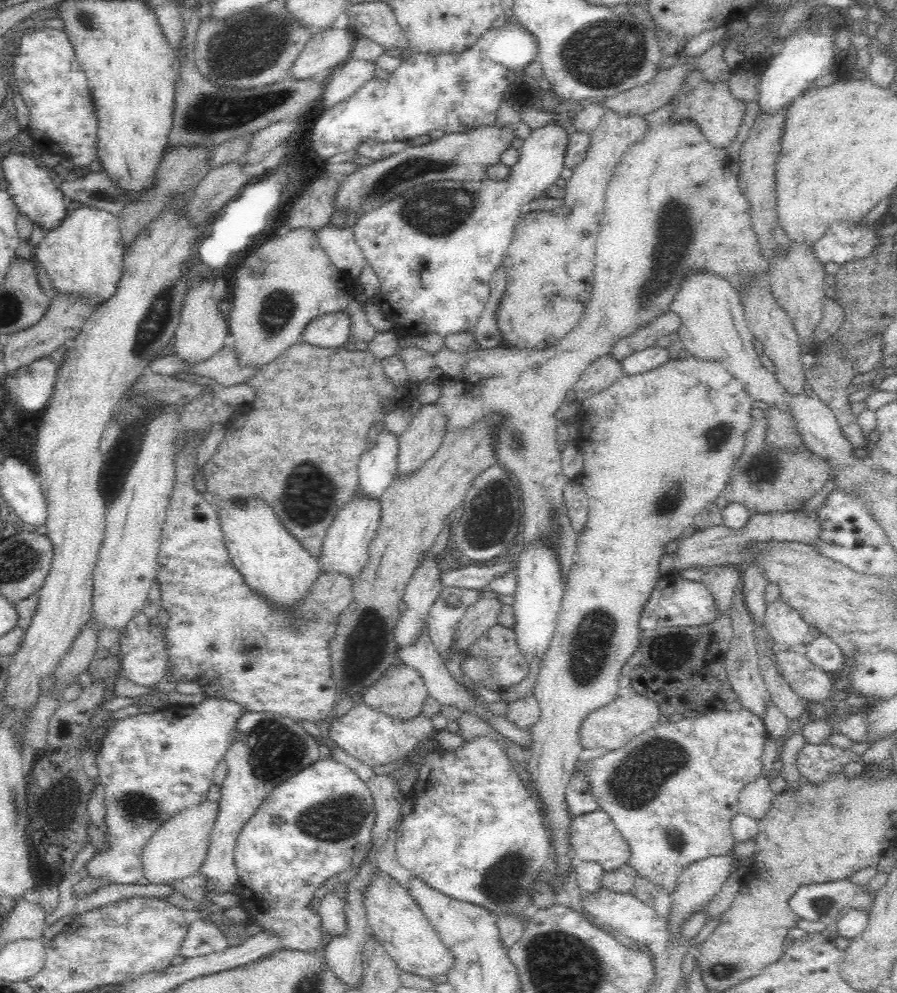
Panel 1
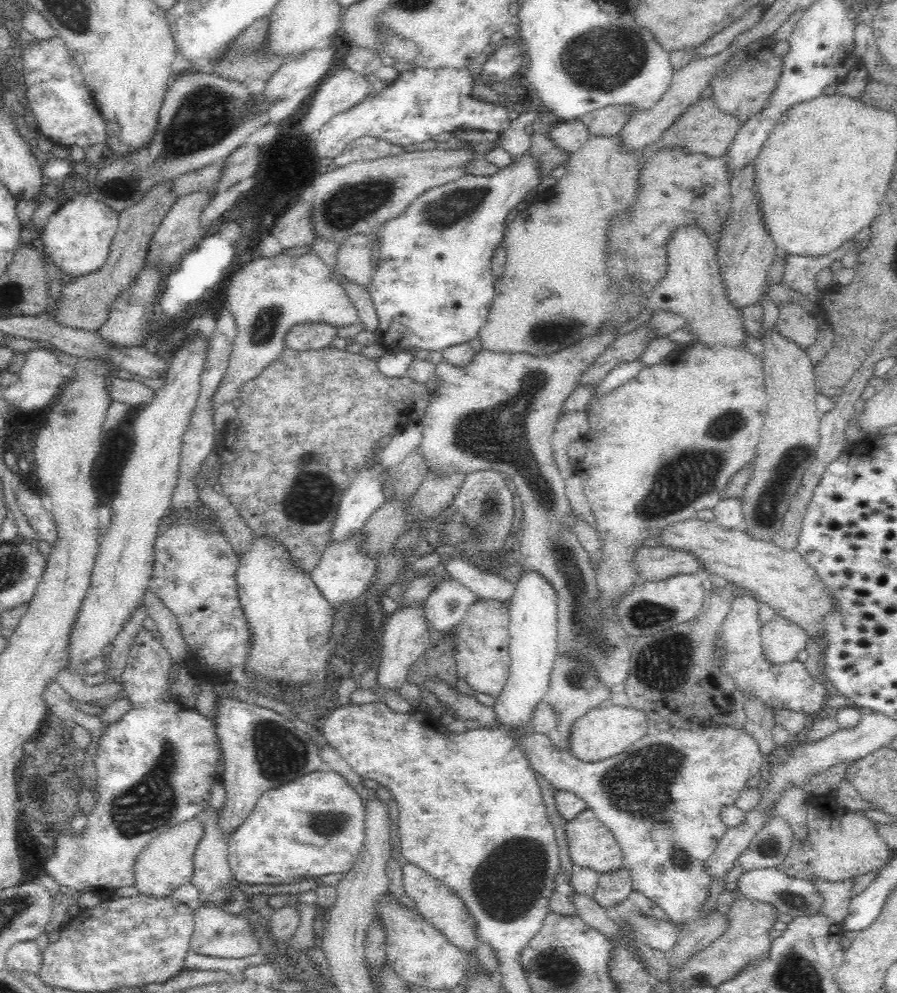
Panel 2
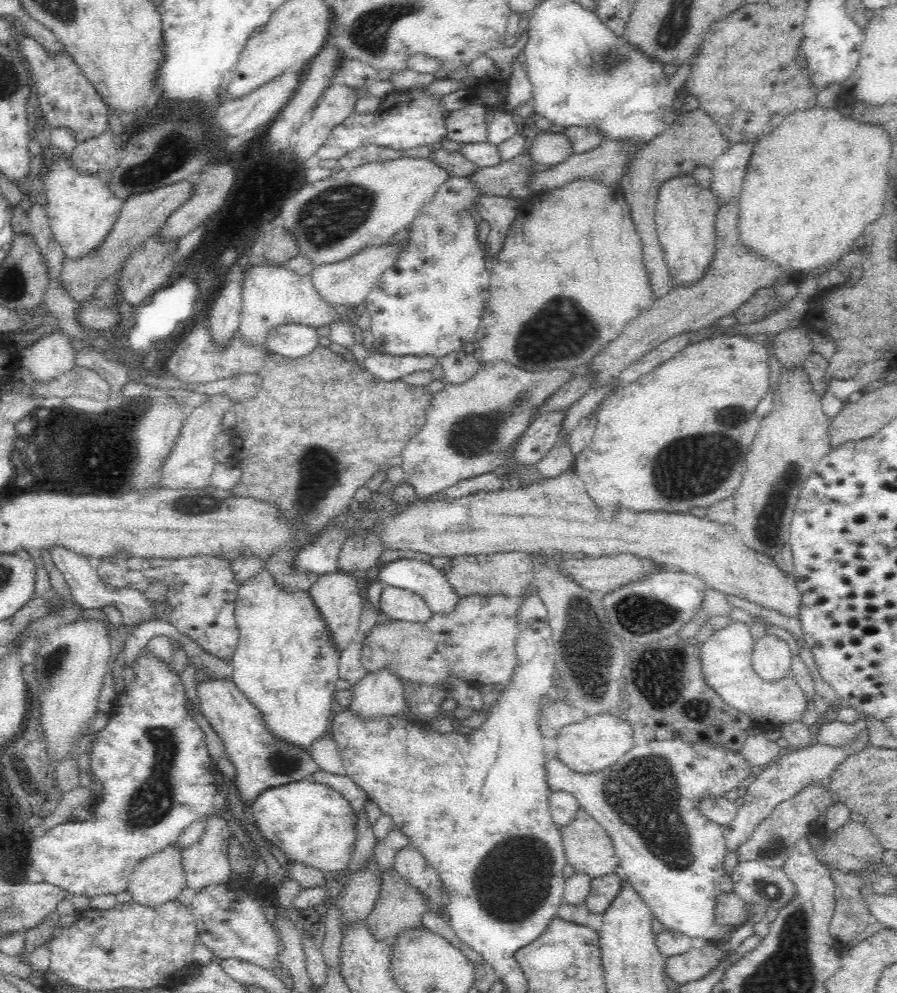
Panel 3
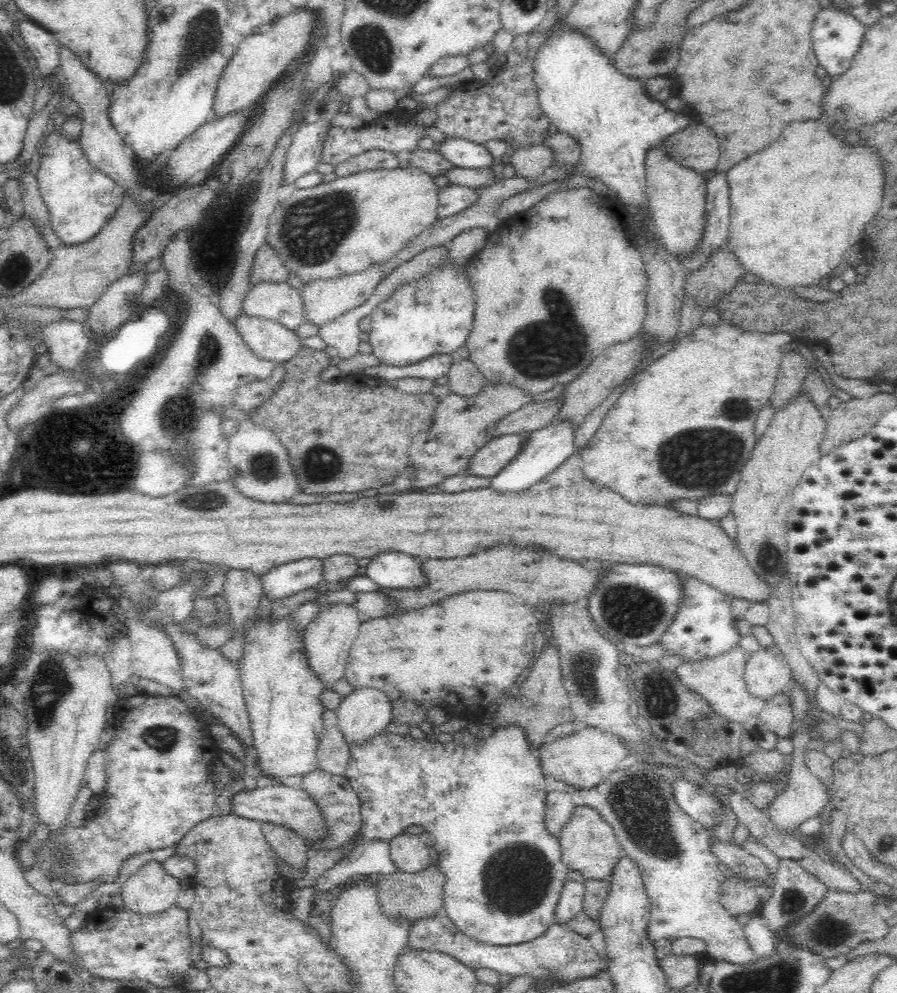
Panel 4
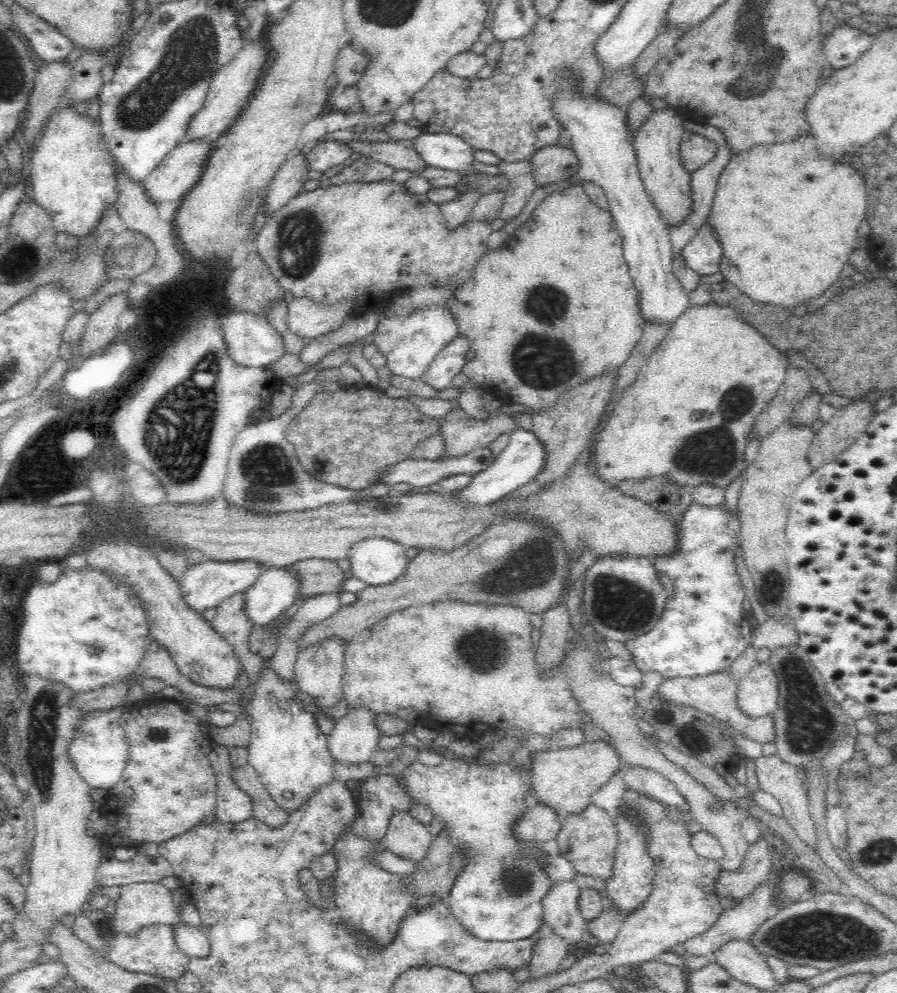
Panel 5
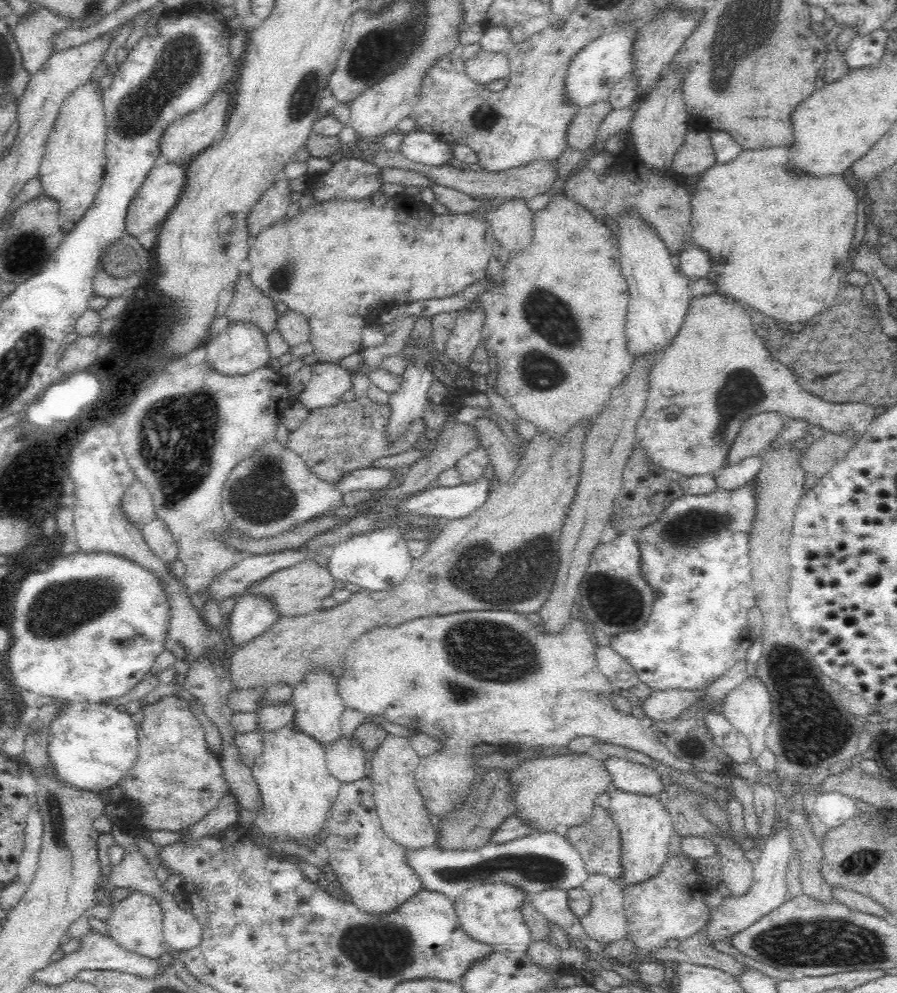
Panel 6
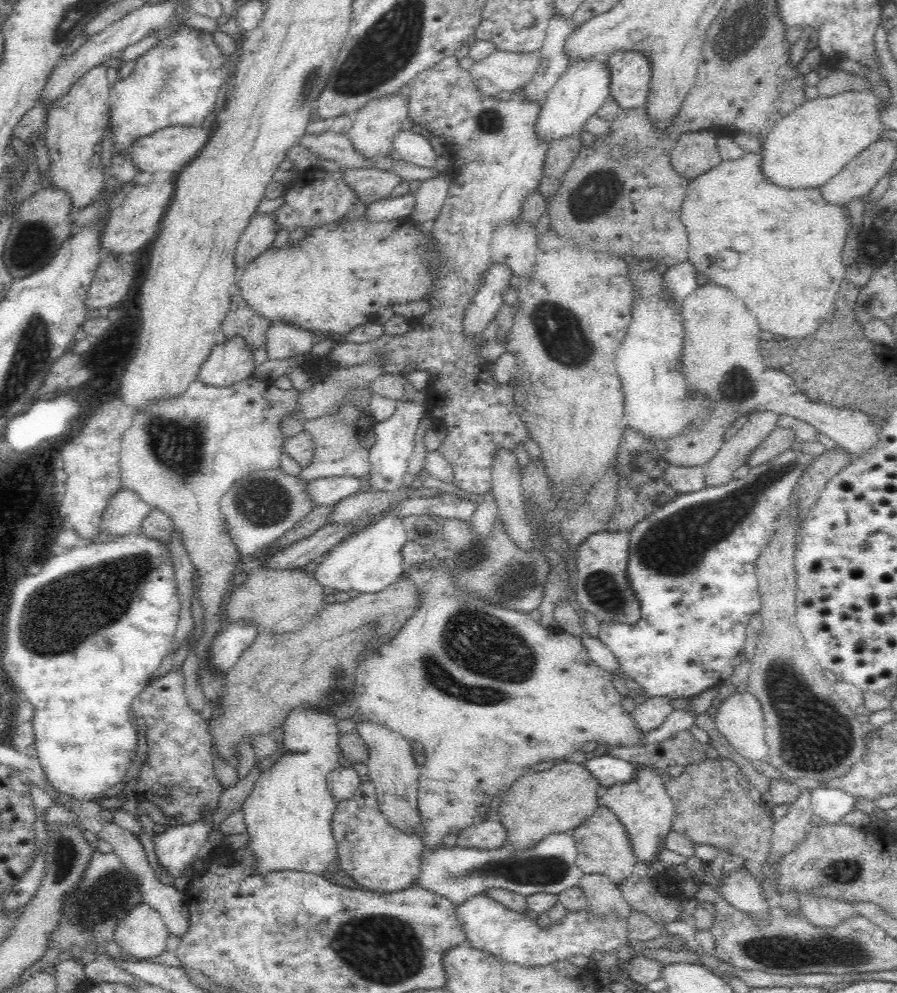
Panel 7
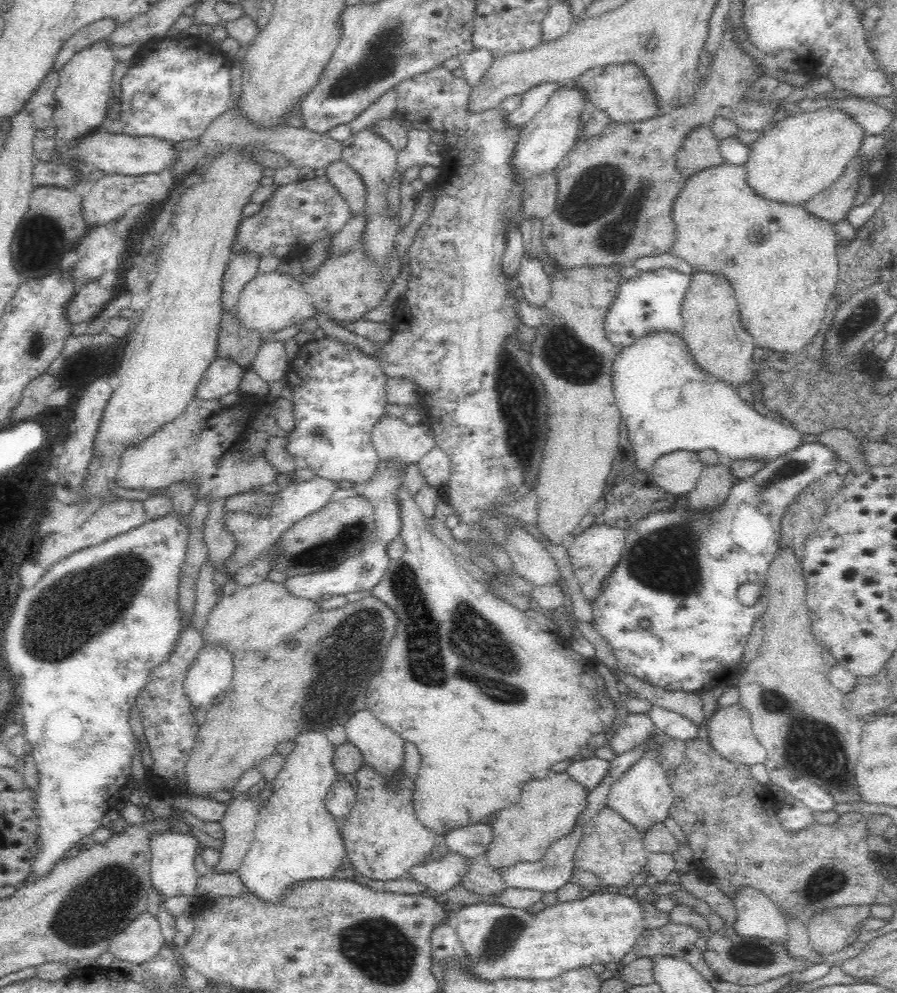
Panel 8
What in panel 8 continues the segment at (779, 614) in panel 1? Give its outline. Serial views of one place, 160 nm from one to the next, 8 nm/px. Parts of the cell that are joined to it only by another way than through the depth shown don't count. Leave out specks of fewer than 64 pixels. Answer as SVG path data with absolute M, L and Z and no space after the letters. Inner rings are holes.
M740 704L718 708L706 730L712 748L732 762L750 767L767 758L767 750L754 736L750 713Z

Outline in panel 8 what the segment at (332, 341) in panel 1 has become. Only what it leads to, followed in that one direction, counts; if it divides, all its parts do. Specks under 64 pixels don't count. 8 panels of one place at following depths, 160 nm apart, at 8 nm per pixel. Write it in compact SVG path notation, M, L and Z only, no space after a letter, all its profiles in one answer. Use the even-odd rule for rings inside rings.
M216 358L209 364L195 390L195 398L216 400L229 392L238 392L244 368L231 358Z

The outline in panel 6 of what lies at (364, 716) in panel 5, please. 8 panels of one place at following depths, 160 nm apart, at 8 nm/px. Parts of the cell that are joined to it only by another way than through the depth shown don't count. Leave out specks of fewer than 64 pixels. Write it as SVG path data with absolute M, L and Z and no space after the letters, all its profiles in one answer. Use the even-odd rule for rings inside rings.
M340 736L332 744L324 745L328 772L341 784L364 779L365 751L353 736Z

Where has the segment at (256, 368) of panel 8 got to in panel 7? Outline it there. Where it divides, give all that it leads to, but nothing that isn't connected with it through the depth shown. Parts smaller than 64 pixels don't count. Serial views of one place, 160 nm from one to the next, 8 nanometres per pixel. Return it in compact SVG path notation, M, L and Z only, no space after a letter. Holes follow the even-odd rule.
M294 323L272 324L267 332L267 360L278 360L310 353L314 345L313 334Z

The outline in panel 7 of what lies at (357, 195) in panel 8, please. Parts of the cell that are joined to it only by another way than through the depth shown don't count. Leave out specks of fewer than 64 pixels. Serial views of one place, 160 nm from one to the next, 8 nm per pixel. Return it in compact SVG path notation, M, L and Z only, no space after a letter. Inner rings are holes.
M352 168L344 170L344 183L354 190L358 202L365 205L391 197L392 191L403 180L388 170Z

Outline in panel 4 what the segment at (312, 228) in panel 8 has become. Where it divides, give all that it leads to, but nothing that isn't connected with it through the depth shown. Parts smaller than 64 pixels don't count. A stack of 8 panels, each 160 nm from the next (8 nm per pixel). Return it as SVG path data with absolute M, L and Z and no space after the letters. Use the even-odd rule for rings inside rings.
M372 149L361 152L352 159L346 160L335 167L337 177L344 177L350 174L377 169L396 169L399 166L396 154Z

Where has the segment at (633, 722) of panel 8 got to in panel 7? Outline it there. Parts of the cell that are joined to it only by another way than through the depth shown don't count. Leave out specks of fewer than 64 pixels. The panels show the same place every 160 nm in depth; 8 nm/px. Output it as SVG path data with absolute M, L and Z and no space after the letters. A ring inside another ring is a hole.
M668 696L645 697L643 703L637 705L631 713L639 731L646 734L662 726L664 720L674 711L673 700L674 698Z

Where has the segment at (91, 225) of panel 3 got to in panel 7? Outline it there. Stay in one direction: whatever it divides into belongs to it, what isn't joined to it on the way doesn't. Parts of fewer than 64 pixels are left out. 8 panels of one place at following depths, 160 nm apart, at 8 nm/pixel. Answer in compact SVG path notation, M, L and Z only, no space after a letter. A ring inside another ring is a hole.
M103 65L91 68L64 96L56 99L47 112L44 133L51 159L48 170L50 187L64 190L70 195L73 208L86 208L98 200L107 177L99 152L109 125L110 93L106 71L107 68Z

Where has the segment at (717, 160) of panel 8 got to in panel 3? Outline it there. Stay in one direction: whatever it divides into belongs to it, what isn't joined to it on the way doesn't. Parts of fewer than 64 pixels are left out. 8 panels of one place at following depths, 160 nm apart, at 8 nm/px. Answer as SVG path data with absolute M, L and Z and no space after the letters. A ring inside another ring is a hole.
M701 108L686 113L678 113L674 124L662 134L642 146L630 162L621 179L620 189L624 193L626 203L630 205L631 219L640 236L643 250L643 263L646 267L649 283L654 293L654 300L664 297L672 290L670 271L664 259L655 224L655 208L658 202L658 190L662 183L677 175L682 176L694 171L698 166L712 167L718 157L724 154L731 144L720 132L714 119Z

